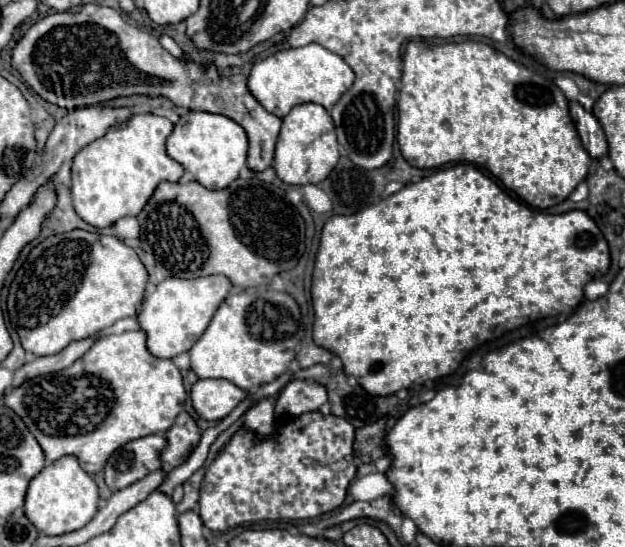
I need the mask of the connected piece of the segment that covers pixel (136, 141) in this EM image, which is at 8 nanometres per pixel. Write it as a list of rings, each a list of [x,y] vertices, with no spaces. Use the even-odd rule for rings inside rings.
[[[134,114],[128,124],[118,124],[106,136],[90,142],[74,156],[72,202],[76,214],[96,226],[108,228],[124,216],[138,216],[158,182],[178,182],[184,168],[166,154],[164,142],[172,132],[172,122],[154,114]]]

